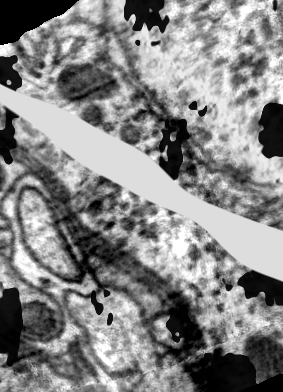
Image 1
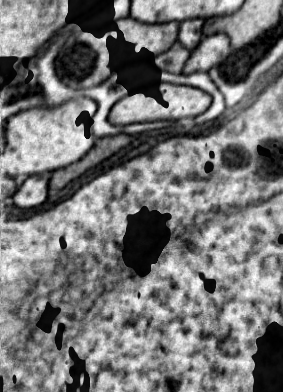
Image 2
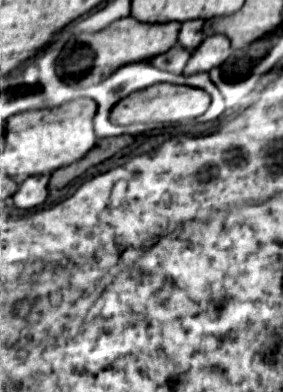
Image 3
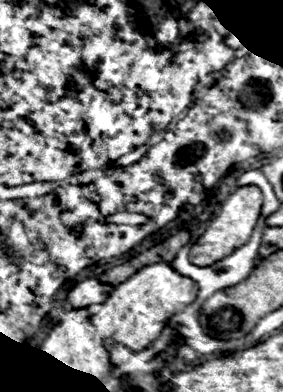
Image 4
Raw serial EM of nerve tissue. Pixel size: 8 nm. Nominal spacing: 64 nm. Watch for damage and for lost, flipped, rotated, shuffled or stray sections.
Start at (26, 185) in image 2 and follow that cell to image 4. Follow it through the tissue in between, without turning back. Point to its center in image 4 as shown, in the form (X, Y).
(89, 290)

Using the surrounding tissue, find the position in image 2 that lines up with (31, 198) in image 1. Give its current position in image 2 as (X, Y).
(201, 104)

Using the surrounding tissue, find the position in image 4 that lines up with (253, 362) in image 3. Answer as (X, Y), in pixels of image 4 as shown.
(55, 15)

